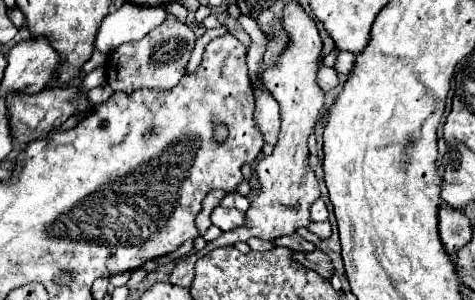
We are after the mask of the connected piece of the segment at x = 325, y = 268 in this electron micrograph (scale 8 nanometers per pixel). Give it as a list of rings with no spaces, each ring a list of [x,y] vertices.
[[[316,249],[312,253],[306,253],[306,255],[304,253],[292,253],[292,257],[294,257],[294,261],[302,263],[304,267],[320,273],[324,279],[330,279],[332,273],[334,273],[334,267],[332,267],[330,257],[326,253],[322,253],[320,249]]]

